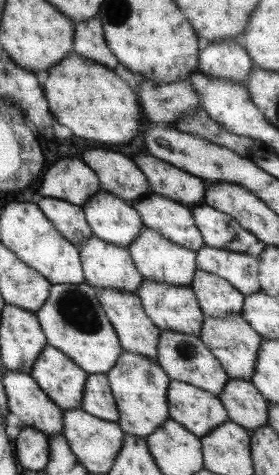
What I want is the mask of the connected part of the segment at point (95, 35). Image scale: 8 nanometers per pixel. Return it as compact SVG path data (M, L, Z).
M87 19L74 23L72 52L113 70L118 62L105 44L101 22L98 19Z

